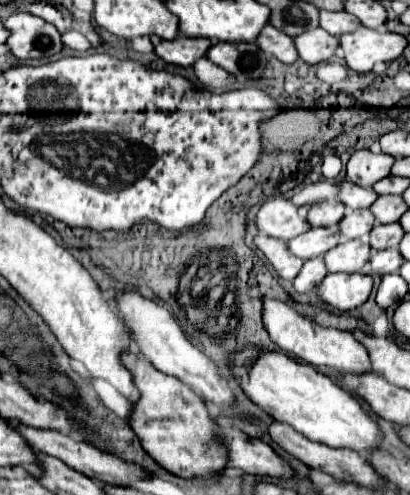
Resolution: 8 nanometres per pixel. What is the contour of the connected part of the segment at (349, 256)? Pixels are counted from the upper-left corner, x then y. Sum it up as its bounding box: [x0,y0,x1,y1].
[324,240,370,272]

